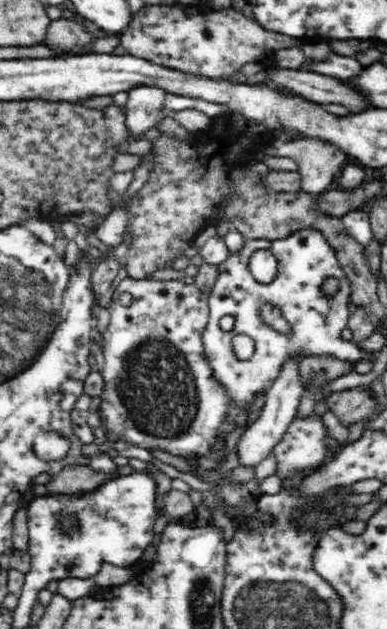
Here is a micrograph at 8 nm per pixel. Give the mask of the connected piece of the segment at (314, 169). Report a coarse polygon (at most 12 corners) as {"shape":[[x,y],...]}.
{"shape":[[306,137],[274,142],[267,156],[298,165],[300,190],[320,193],[346,166],[334,143]]}

